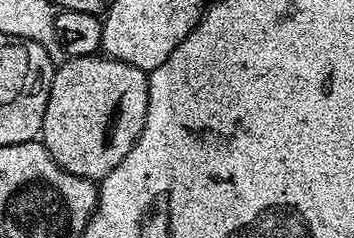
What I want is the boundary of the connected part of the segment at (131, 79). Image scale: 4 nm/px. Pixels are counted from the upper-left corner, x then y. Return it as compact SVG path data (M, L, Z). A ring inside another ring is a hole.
M107 55L91 57L70 57L55 66L46 99L46 111L42 115L39 140L43 141L46 151L70 175L85 177L96 183L132 150L146 119L146 107L150 104L148 73L130 63L115 61Z

